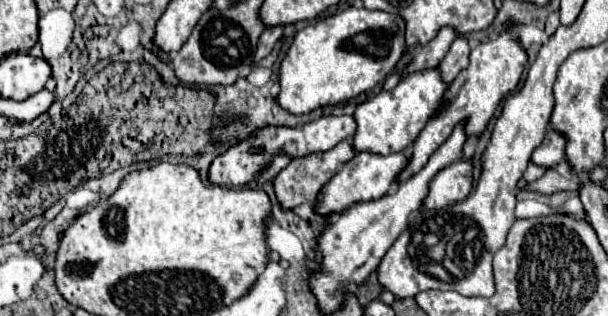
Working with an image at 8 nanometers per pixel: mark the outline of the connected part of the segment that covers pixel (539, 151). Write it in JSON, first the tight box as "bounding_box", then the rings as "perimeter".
{"bounding_box":[531,129,567,167],"perimeter":[[[549,129],[543,143],[533,151],[531,161],[541,167],[555,167],[565,157],[565,145],[567,145],[567,135]]]}

